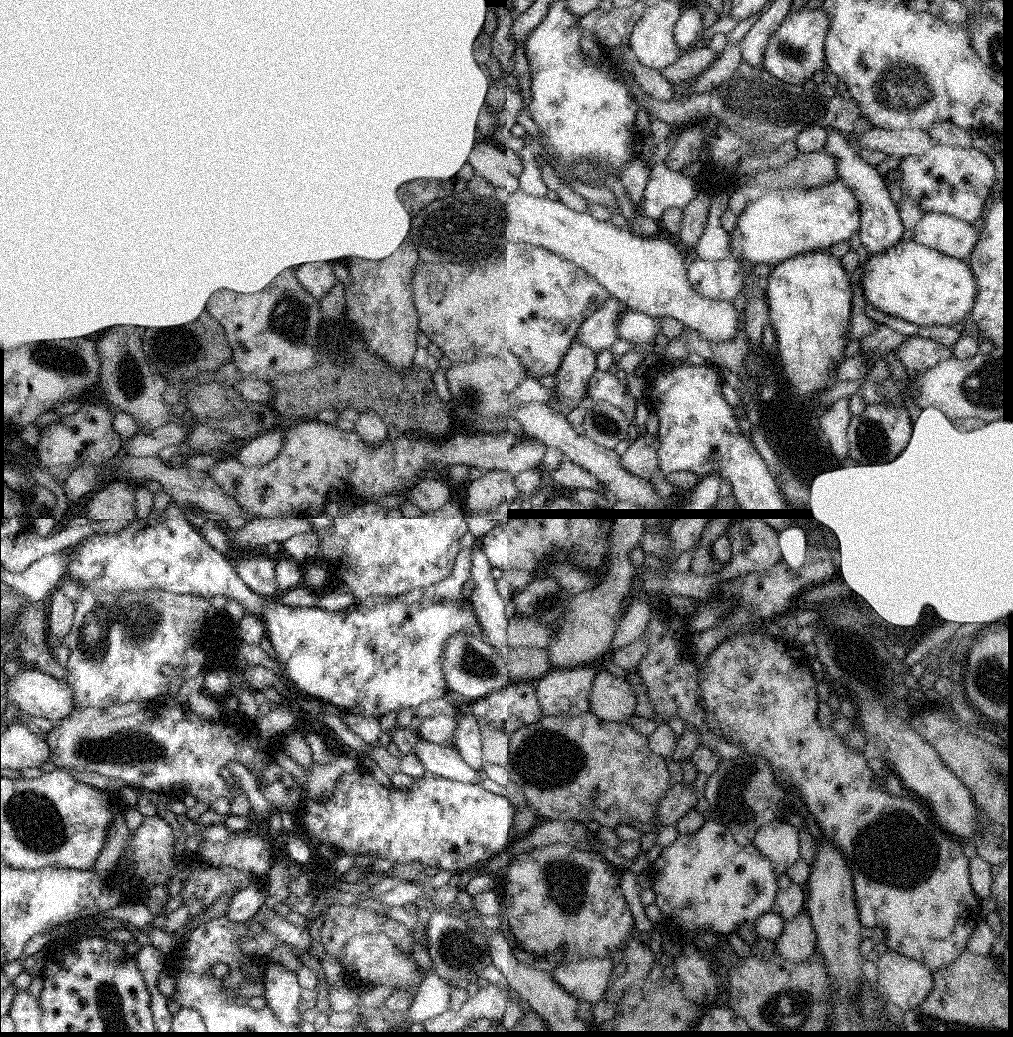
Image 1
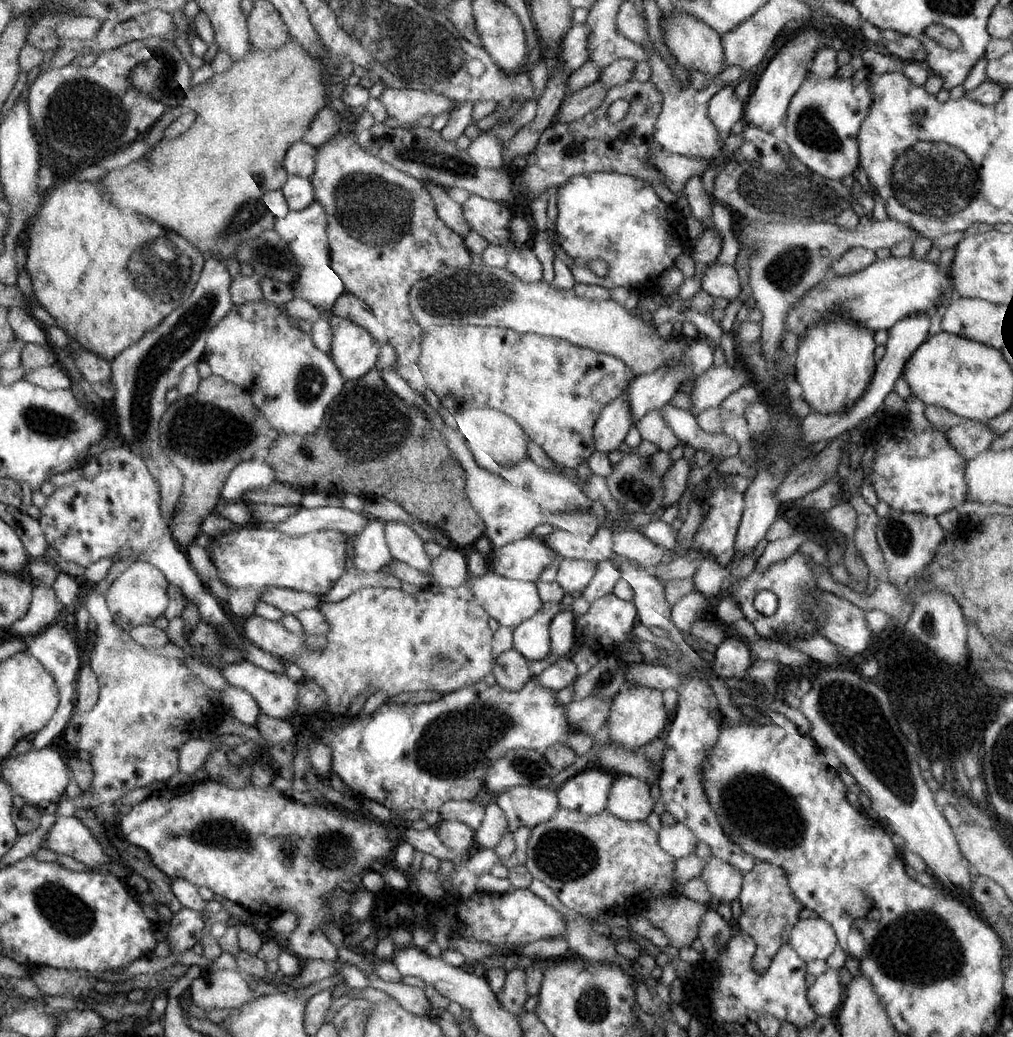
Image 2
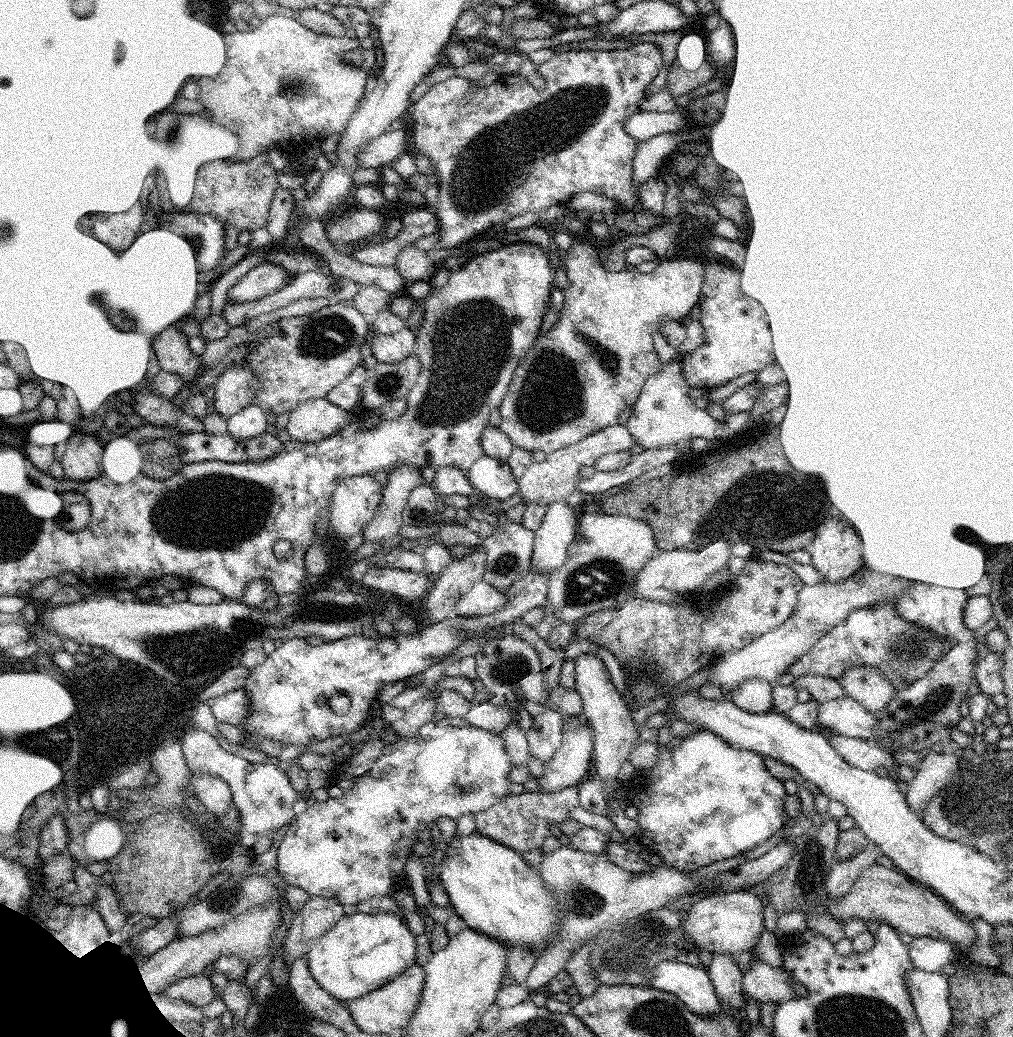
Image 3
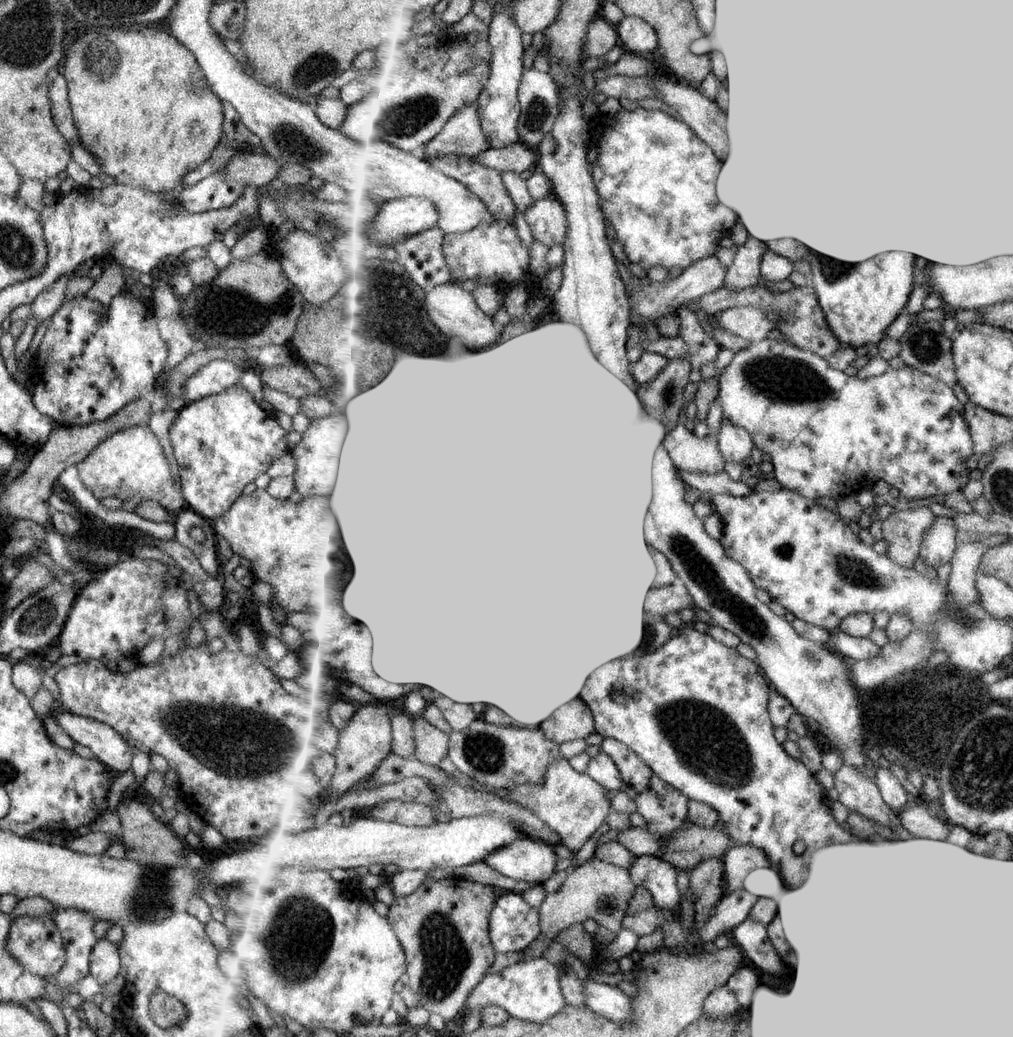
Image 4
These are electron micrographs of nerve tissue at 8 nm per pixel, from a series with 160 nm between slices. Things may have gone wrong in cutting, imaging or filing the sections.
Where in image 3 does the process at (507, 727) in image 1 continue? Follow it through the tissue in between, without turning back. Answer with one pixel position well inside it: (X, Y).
(398, 347)

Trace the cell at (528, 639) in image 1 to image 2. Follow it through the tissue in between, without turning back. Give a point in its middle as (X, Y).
(589, 714)

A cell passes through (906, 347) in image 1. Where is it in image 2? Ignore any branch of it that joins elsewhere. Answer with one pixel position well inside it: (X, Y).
(970, 439)

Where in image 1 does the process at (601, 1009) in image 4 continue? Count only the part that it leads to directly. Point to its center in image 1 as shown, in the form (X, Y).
(587, 978)

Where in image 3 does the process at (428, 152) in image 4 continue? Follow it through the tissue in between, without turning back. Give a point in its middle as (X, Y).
(868, 687)

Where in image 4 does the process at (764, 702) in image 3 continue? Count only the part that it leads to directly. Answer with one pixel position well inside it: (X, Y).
(546, 217)

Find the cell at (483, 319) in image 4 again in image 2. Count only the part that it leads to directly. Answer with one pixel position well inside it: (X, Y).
(492, 434)

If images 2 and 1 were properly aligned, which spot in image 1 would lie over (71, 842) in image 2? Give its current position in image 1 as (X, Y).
(48, 755)

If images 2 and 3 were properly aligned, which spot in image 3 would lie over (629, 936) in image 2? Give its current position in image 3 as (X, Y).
(215, 329)

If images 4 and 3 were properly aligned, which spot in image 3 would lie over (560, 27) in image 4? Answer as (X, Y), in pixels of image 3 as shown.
(892, 813)

